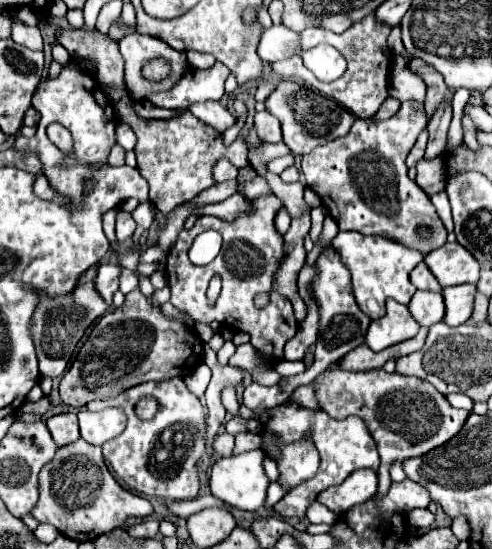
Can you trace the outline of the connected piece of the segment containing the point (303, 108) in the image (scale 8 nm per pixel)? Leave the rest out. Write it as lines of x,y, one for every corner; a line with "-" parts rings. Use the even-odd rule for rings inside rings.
280,82
276,90
266,98
266,110
280,120
282,134
284,134
284,144
292,150
296,156
310,154
316,146
322,146
324,142
330,142
334,138
346,136
356,120
352,112
342,108
330,98
320,96
318,92
300,86
296,82

